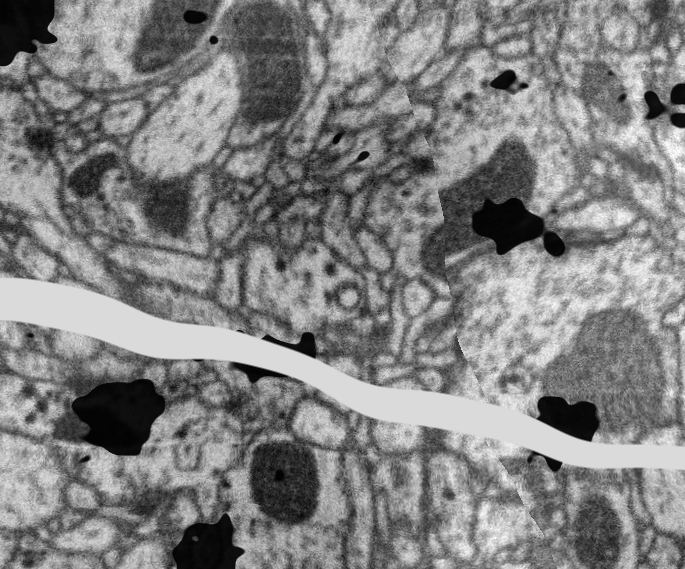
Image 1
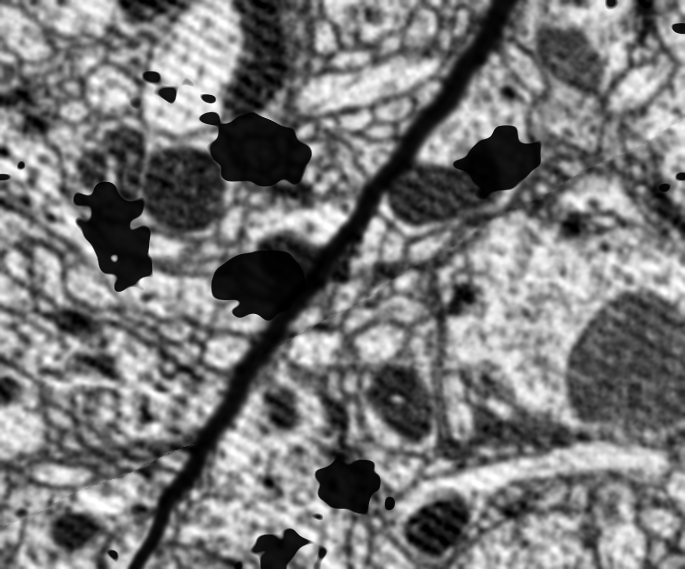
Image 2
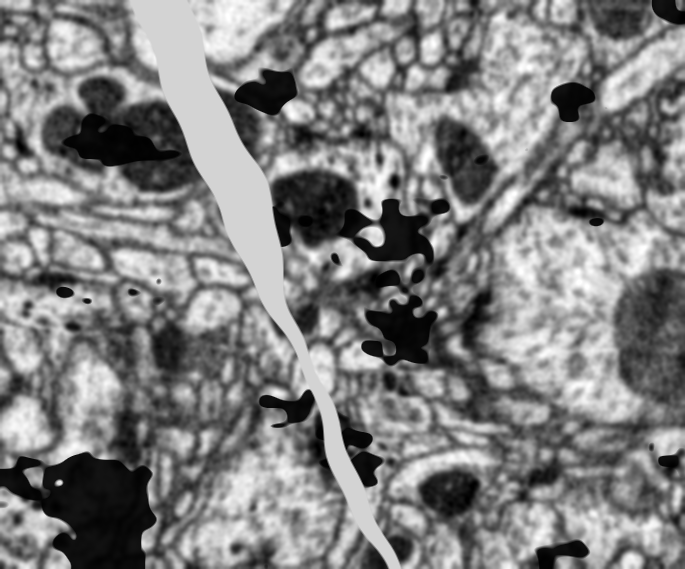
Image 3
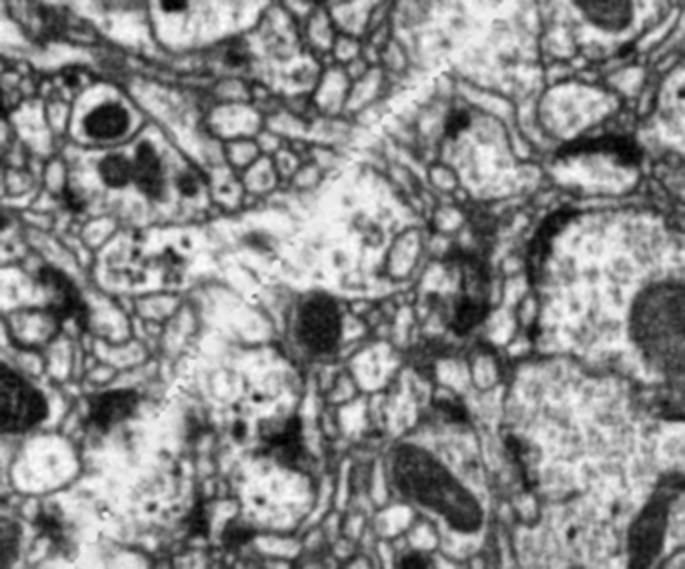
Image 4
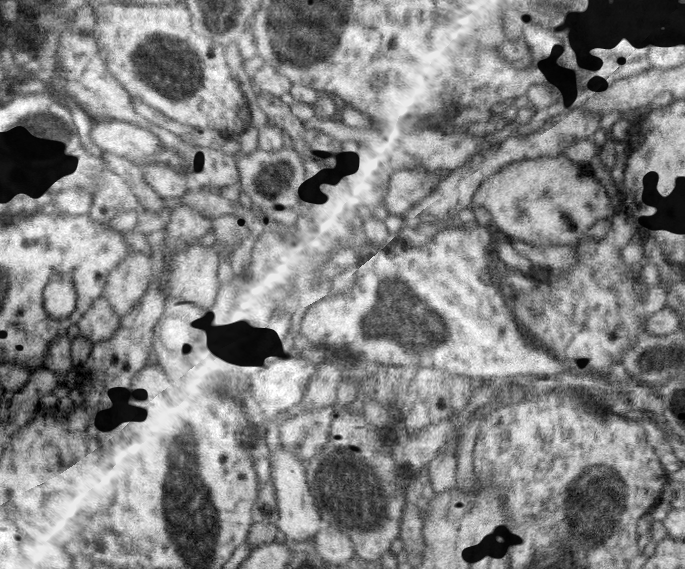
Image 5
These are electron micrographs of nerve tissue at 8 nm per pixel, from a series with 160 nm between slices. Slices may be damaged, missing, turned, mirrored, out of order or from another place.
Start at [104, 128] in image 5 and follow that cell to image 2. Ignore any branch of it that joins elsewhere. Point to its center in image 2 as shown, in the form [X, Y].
[337, 91]

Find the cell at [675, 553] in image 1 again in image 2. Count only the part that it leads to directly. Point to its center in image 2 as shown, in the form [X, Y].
[664, 522]

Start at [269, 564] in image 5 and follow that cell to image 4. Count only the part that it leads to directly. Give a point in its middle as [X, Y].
[396, 520]

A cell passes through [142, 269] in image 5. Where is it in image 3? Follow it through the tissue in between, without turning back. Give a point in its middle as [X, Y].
[211, 271]

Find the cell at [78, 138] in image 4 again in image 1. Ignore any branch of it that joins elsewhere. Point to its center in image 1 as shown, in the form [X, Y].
[121, 119]

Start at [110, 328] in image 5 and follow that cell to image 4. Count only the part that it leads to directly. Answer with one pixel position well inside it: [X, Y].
[159, 307]

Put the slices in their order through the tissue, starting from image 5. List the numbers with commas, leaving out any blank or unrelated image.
5, 4, 3, 2, 1

